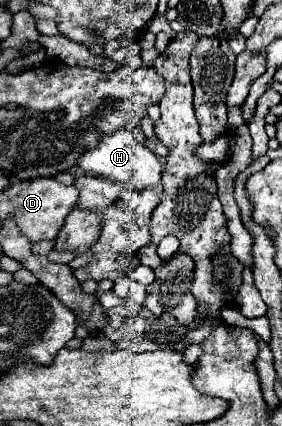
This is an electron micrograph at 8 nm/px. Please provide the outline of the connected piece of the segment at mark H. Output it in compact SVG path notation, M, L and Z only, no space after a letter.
M118 130L110 136L102 136L102 140L98 142L98 146L94 146L92 150L88 150L80 160L78 166L86 172L86 174L94 174L100 178L108 178L112 182L122 184L128 190L146 190L152 188L156 184L160 184L160 176L162 176L162 162L160 158L148 150L144 144L136 142L132 138L132 134L128 130Z

